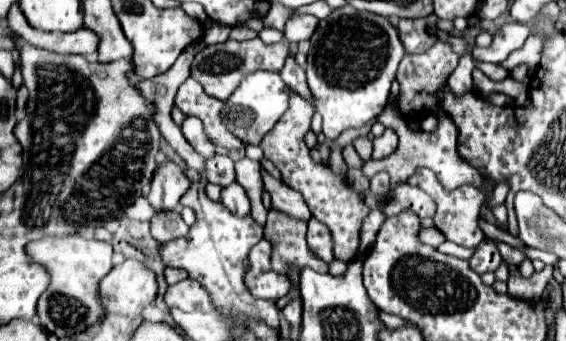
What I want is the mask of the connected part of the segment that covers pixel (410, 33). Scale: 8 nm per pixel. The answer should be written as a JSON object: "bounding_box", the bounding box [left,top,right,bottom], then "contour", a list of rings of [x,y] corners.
{"bounding_box":[396,19,436,53],"contour":[[[400,19],[396,29],[406,53],[424,53],[436,43],[436,37],[426,31],[426,19]]]}

